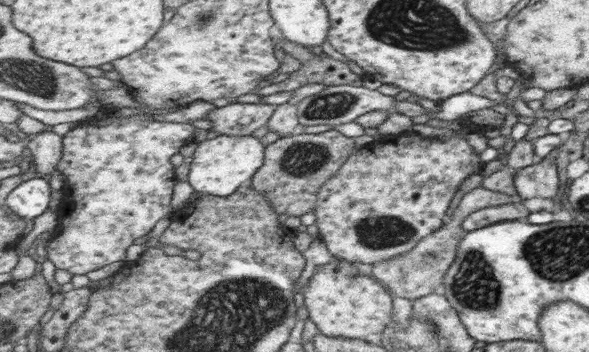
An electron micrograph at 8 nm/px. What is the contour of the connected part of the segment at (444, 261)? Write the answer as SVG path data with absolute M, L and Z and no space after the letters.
M481 186L468 191L460 199L458 206L452 212L449 223L443 226L442 231L423 237L422 243L417 243L414 246L414 251L410 251L410 255L396 256L386 259L386 261L373 263L371 269L373 277L387 285L394 295L409 301L418 299L418 296L434 294L433 291L438 291L438 287L443 286L450 266L457 262L458 243L461 243L462 237L466 235L466 232L462 230L462 221L474 211L515 203L516 198L504 195L504 193L488 191Z

